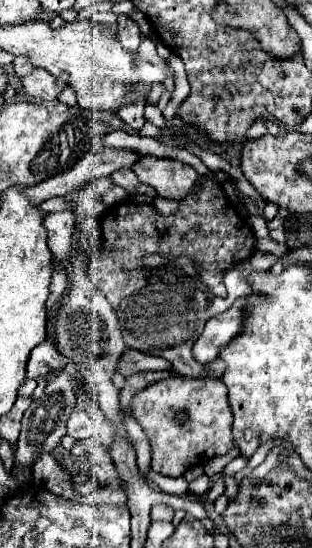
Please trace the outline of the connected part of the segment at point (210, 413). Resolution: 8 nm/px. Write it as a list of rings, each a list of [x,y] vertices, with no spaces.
[[[169,377],[157,383],[147,385],[145,389],[137,391],[131,399],[131,405],[127,409],[133,419],[143,427],[145,435],[149,437],[153,459],[151,469],[155,473],[167,475],[167,477],[183,477],[183,473],[193,467],[201,465],[211,457],[223,455],[233,447],[233,435],[231,435],[231,407],[227,401],[227,387],[219,379],[189,379],[189,377]]]

